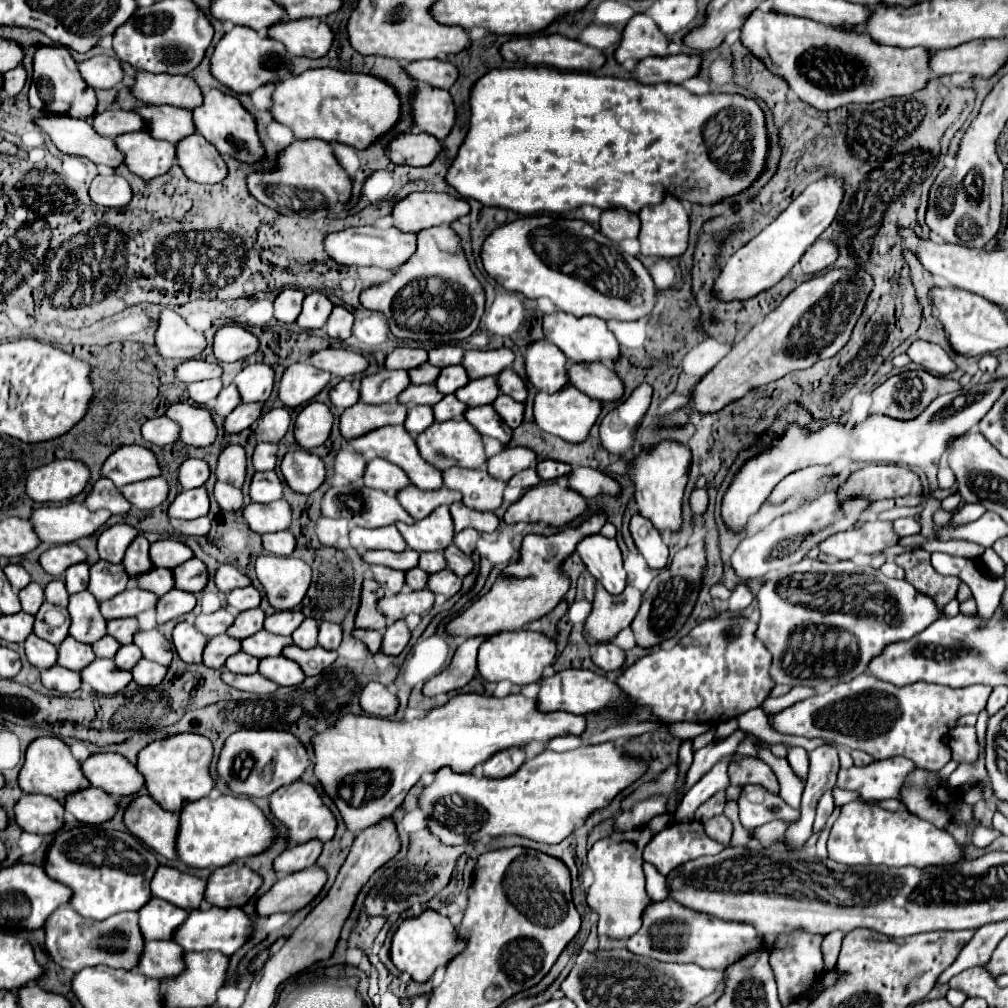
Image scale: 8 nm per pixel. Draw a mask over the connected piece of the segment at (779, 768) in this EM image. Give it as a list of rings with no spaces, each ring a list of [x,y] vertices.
[[[760,750],[760,758],[772,768],[772,772],[776,774],[778,782],[780,782],[780,796],[798,810],[800,806],[800,794],[804,788],[804,782],[792,772],[792,768],[788,766],[786,758],[776,758],[776,754],[772,754],[770,750]]]

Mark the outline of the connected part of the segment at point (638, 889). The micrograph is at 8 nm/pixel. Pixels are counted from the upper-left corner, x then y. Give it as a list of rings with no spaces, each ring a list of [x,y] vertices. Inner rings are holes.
[[[636,828],[630,832],[614,832],[598,840],[588,852],[588,866],[594,872],[594,882],[588,888],[588,904],[598,912],[598,934],[616,940],[626,940],[640,930],[640,916],[650,904],[644,890],[642,872],[642,850],[650,842],[652,834],[648,828]]]

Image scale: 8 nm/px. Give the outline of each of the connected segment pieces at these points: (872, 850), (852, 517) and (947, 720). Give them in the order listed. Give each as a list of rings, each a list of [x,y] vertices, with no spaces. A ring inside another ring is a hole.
[[[850,802],[842,808],[828,836],[828,856],[840,864],[886,864],[886,866],[942,866],[960,862],[960,848],[950,834],[938,830],[932,822],[910,812],[890,812],[864,802]]]
[[[826,492],[818,500],[806,504],[806,506],[800,506],[798,510],[774,518],[758,534],[744,538],[740,542],[740,546],[736,548],[736,552],[732,554],[732,568],[740,580],[776,574],[782,568],[788,568],[790,564],[800,562],[806,556],[806,552],[814,546],[814,542],[818,544],[824,538],[828,538],[840,530],[852,528],[852,524],[860,518],[860,514],[864,512],[866,506],[868,506],[866,500],[854,500],[854,502],[850,500],[846,504],[840,504],[836,500],[834,492]]]
[[[860,674],[852,682],[836,684],[836,686],[832,686],[832,690],[828,690],[824,694],[804,698],[776,714],[770,714],[768,722],[780,734],[824,738],[838,746],[864,750],[866,754],[872,754],[874,760],[882,760],[888,756],[904,756],[904,758],[914,760],[918,768],[938,770],[950,760],[950,750],[942,742],[942,738],[956,726],[956,720],[960,716],[980,714],[980,710],[986,706],[990,692],[992,692],[992,688],[984,686],[984,684],[972,684],[966,688],[950,688],[950,686],[946,688],[946,686],[936,686],[936,684],[928,684],[928,682],[916,682],[916,684],[898,688],[898,686],[882,682],[874,676]]]

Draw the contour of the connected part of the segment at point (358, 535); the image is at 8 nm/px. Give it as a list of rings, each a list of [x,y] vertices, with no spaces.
[[[382,526],[382,528],[352,528],[350,530],[350,544],[358,550],[392,550],[402,552],[406,550],[406,542],[396,530],[396,526]]]

